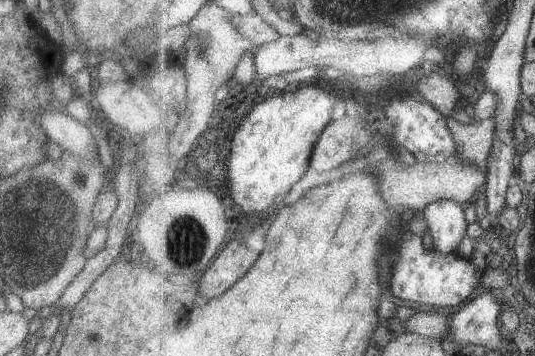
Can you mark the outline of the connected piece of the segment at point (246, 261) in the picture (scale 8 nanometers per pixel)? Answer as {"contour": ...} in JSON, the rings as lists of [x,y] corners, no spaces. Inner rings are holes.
{"contour":[[[240,241],[229,242],[212,266],[197,279],[200,294],[209,301],[226,294],[249,273],[260,256]]]}

